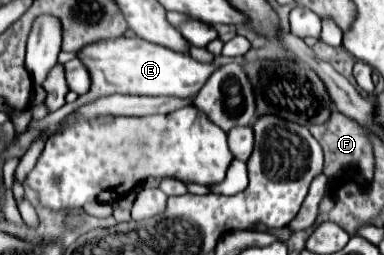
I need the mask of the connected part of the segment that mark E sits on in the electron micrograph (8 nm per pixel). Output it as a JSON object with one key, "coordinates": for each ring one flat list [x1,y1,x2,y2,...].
{"coordinates":[[111,38,111,40,99,40,83,46,77,52,77,58,83,62,91,76,91,88,87,94,79,96,73,103,66,103,59,110,47,115,41,120,32,120,29,128,37,128,42,131,50,126,58,124,79,106,85,106,101,96,111,94,137,94,137,96,177,96,177,98,193,98,201,86,207,82,209,74,217,70,215,64,201,64,193,60,189,54,171,52,169,48,151,44,143,38]]}

